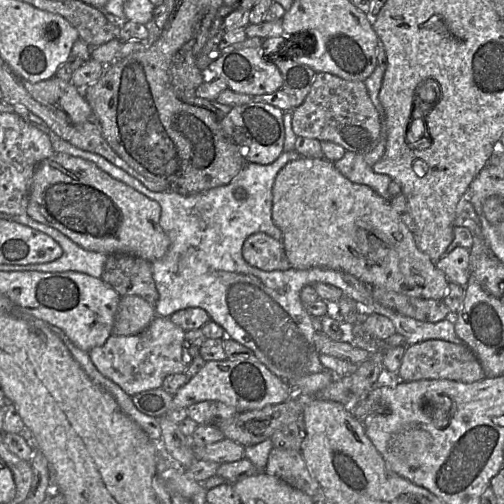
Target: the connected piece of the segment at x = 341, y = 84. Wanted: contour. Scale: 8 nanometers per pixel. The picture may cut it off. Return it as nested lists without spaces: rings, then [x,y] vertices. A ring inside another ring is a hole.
[[[317,72],[303,103],[292,109],[292,128],[297,136],[334,142],[355,154],[371,151],[379,141],[379,114],[363,81],[350,81]]]

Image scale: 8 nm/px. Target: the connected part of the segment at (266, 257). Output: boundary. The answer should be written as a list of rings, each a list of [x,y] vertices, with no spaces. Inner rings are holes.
[[[263,232],[254,233],[244,241],[242,256],[248,264],[263,271],[283,271],[291,267],[282,242]]]

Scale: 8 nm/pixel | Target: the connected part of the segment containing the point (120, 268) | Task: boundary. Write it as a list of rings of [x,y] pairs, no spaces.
[[[109,254],[101,279],[121,297],[136,295],[155,308],[159,293],[153,279],[152,262],[131,254]]]

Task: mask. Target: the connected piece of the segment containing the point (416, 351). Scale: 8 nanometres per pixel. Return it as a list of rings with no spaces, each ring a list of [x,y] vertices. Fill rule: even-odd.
[[[440,339],[425,340],[406,346],[397,373],[402,382],[446,379],[463,383],[473,383],[486,377],[478,358],[467,345],[454,344]]]

